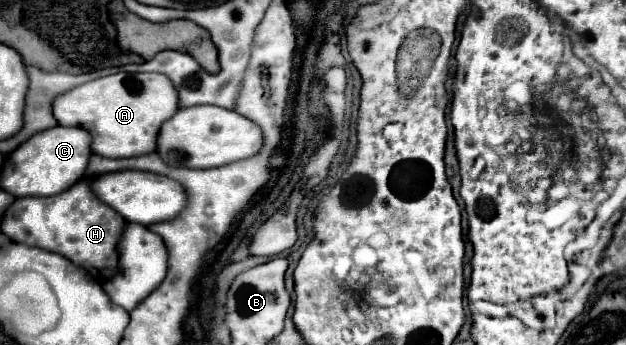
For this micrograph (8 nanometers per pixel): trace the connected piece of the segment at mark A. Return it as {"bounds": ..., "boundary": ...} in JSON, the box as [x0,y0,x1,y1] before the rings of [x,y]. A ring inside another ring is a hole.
{"bounds":[53,72,179,158],"boundary":[[[155,72],[111,74],[91,80],[55,98],[53,116],[61,126],[79,126],[91,132],[91,150],[105,158],[135,158],[157,150],[157,134],[179,108],[179,94],[167,76]]]}

